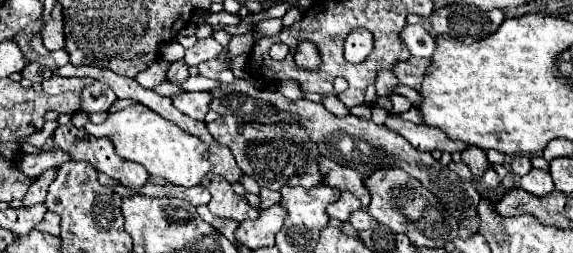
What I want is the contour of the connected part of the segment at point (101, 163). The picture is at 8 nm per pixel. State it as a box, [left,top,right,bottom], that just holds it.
[54,123,148,189]

